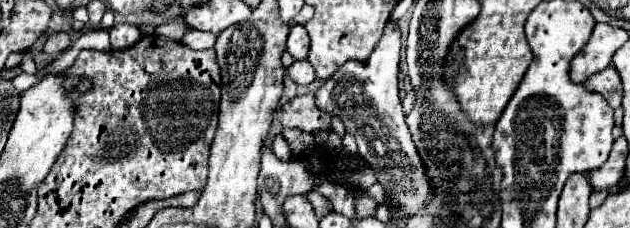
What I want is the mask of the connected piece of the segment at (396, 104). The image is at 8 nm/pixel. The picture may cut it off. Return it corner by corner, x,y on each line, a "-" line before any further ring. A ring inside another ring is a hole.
388,22
374,52
366,60
348,60
330,76
316,92
316,106
334,112
344,124
348,134
358,142
358,154
376,172
378,182
384,186
388,200
402,204
406,212
418,212
432,198
430,182
422,160
412,144
410,130
404,122
404,112
398,96
398,62
400,62
400,28

